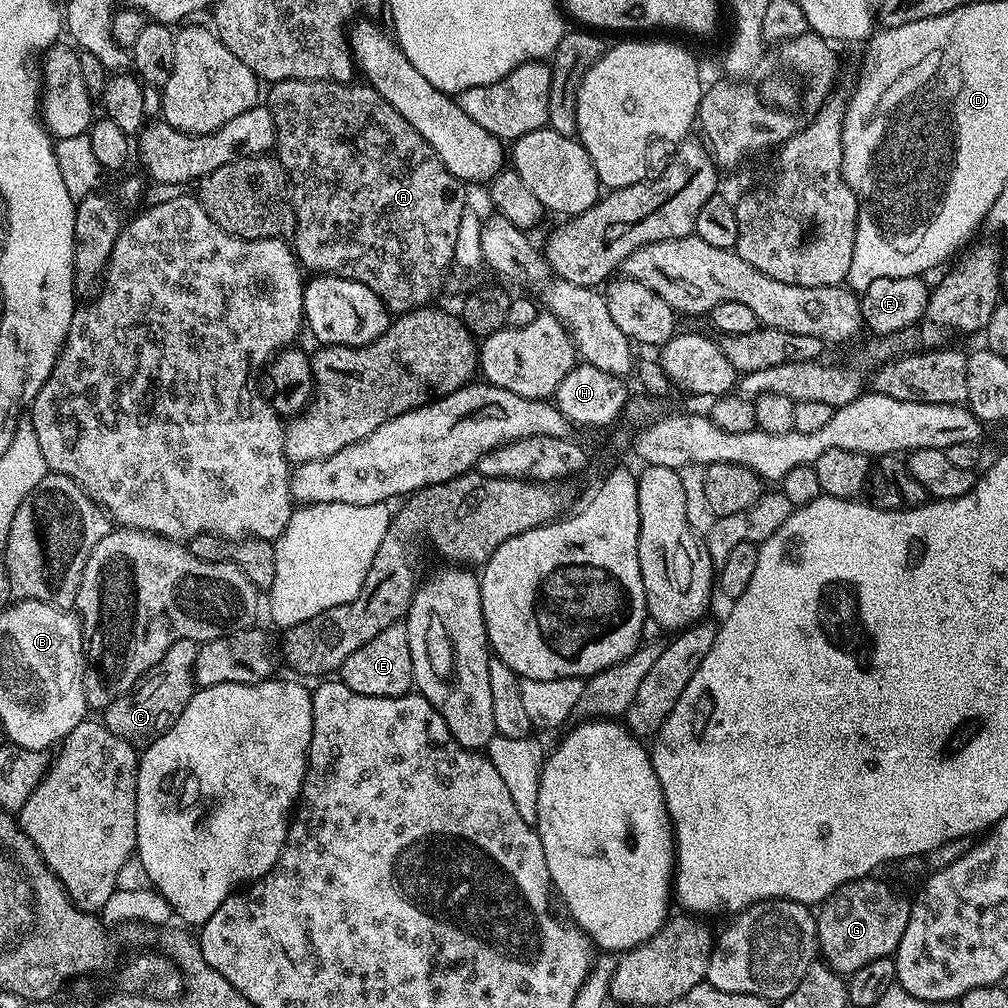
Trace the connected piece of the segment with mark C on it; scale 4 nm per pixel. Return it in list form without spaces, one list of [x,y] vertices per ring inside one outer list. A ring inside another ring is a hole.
[[[176,640],[162,654],[158,663],[144,675],[144,679],[132,691],[124,696],[119,696],[110,706],[103,709],[102,723],[118,734],[133,746],[147,746],[153,744],[159,736],[166,734],[170,726],[186,710],[194,691],[192,671],[198,644],[194,640]]]

